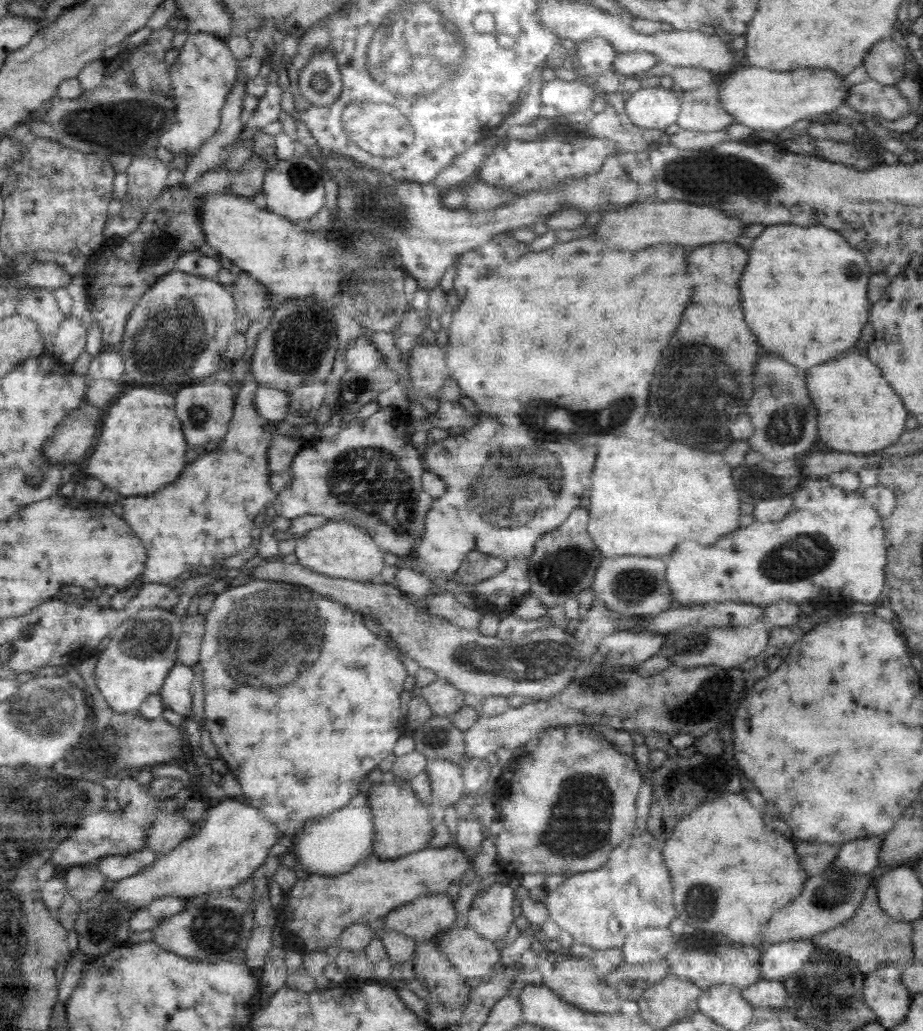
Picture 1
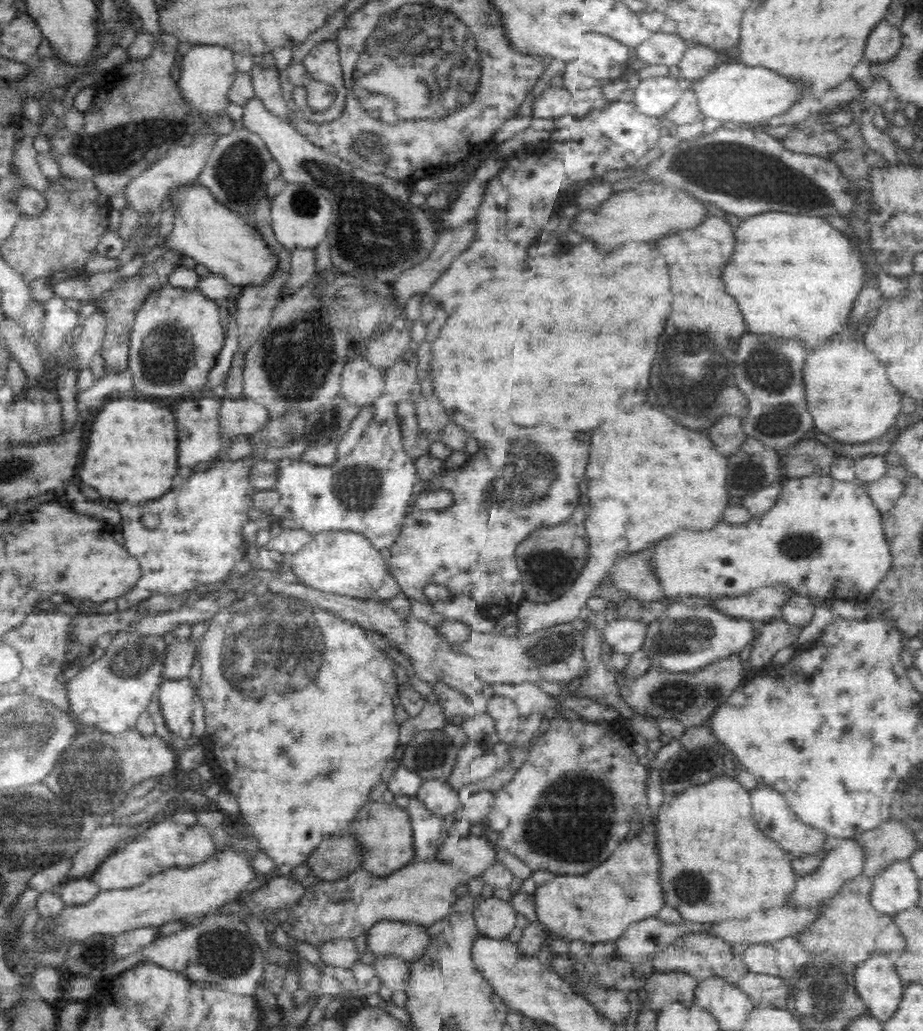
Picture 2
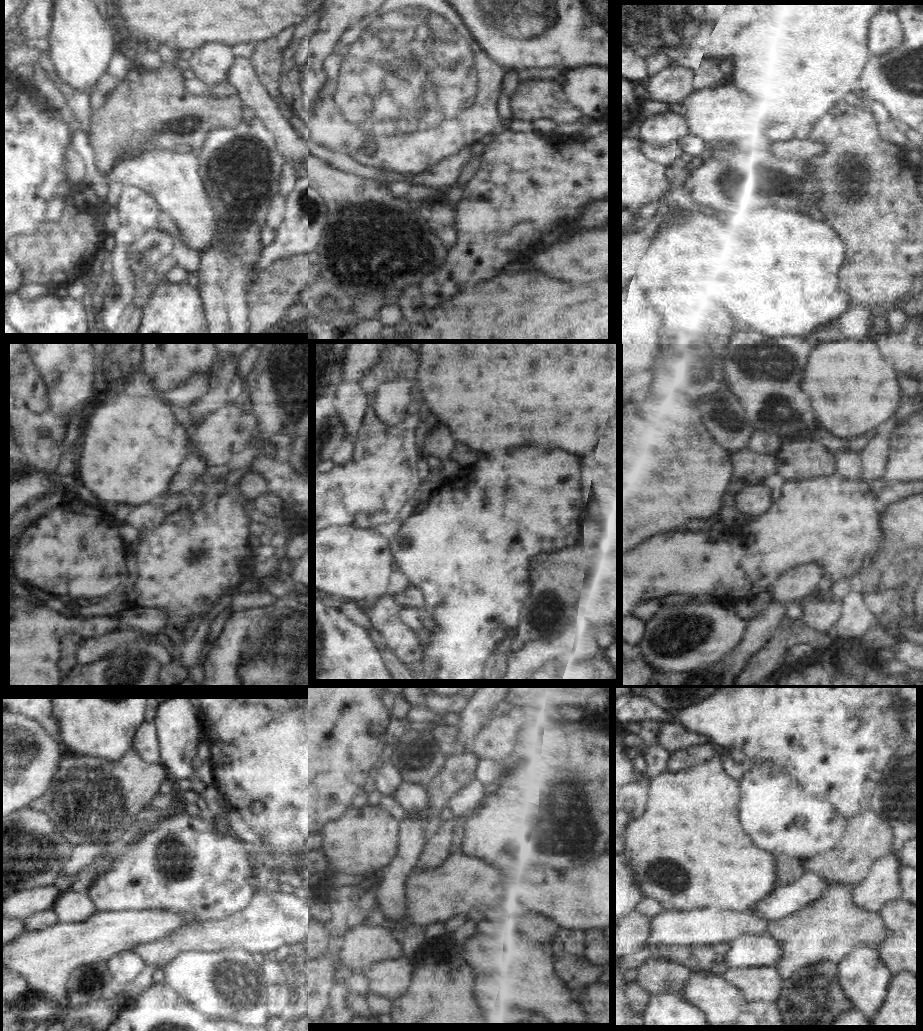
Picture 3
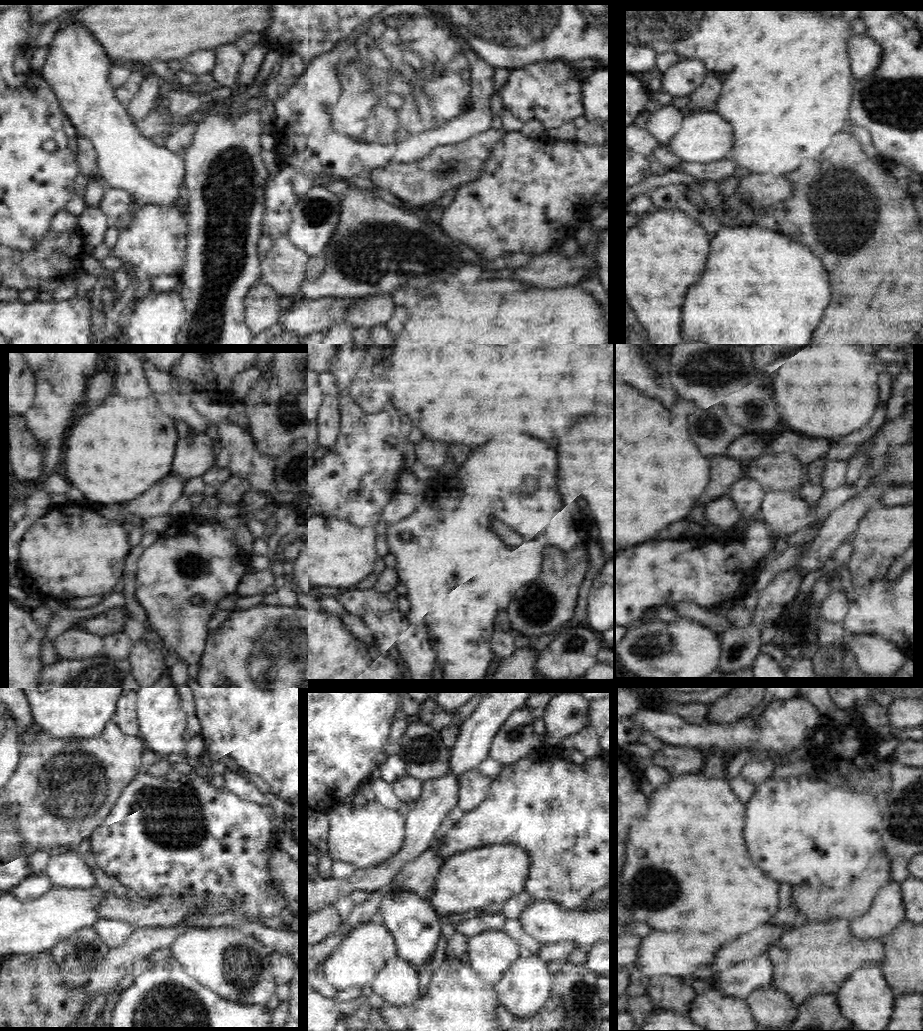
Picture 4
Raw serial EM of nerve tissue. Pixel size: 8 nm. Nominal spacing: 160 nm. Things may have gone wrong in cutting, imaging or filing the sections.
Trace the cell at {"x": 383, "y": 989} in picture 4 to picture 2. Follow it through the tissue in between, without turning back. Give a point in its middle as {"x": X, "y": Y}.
{"x": 394, "y": 972}

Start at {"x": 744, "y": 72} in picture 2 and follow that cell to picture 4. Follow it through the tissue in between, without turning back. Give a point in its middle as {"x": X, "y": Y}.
{"x": 705, "y": 137}

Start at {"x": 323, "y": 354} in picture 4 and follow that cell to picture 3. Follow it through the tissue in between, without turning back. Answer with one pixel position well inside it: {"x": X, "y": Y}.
{"x": 363, "y": 351}

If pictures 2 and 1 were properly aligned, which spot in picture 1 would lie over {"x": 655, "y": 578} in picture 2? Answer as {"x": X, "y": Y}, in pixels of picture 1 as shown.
{"x": 653, "y": 591}

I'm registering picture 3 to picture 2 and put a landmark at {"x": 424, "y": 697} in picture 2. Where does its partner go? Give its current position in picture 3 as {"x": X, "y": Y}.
{"x": 415, "y": 693}

